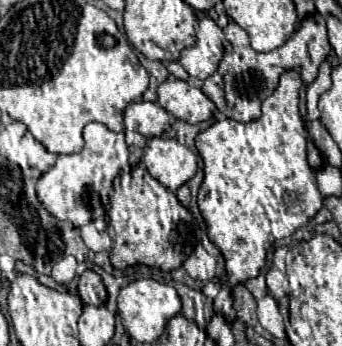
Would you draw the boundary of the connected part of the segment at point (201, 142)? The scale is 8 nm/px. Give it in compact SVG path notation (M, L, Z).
M287 71L271 97L263 101L263 115L253 123L223 119L197 135L197 151L205 163L205 177L197 195L199 211L211 243L223 253L227 283L215 297L215 311L235 319L231 289L259 275L267 247L275 239L293 235L323 207L315 171L307 163L305 129L299 115L299 73Z

